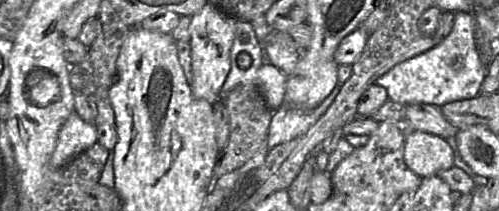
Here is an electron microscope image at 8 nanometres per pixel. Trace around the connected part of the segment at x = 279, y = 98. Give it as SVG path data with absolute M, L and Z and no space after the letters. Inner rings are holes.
M263 64L257 71L257 87L272 111L285 104L286 82L287 76L271 64Z

